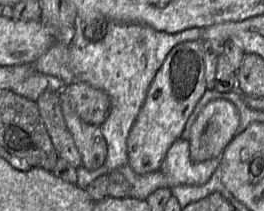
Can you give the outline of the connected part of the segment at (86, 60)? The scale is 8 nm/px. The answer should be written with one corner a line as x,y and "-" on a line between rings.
76,17
69,43
55,41
33,64
37,71
53,77
63,86
74,81
86,82
96,89
103,90
110,98
110,110
105,121
99,126
106,143
106,159
95,171
88,171
84,167
76,168
76,185
86,189
98,177
128,164
127,137
155,74
175,45
184,41
200,40
204,28
191,27
167,33
145,24
108,21
105,35
99,40
90,41
83,35
83,26
84,22
79,22

